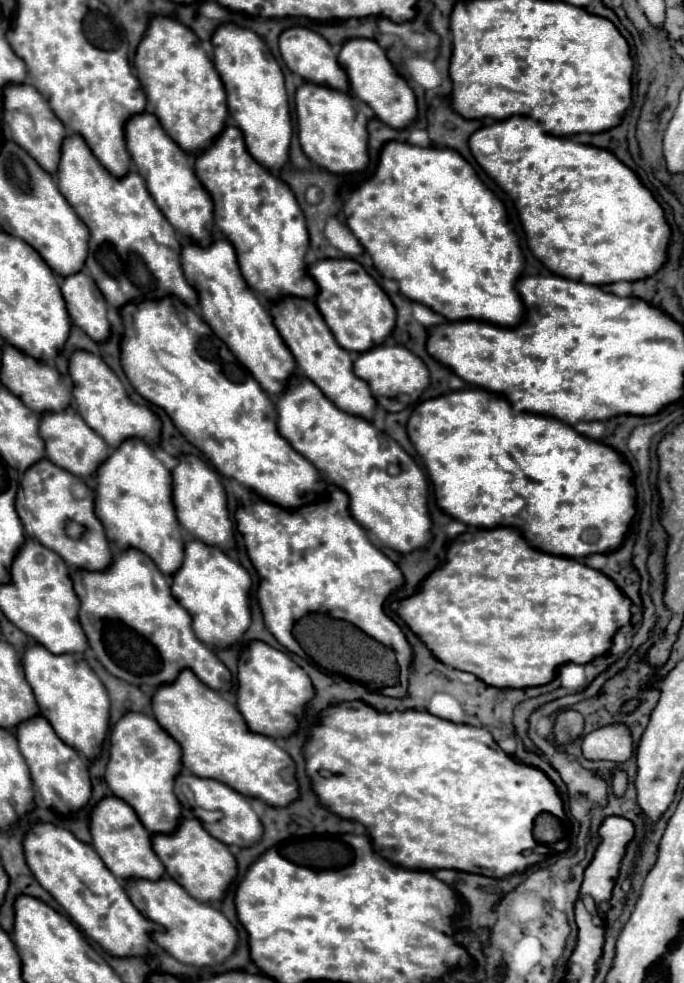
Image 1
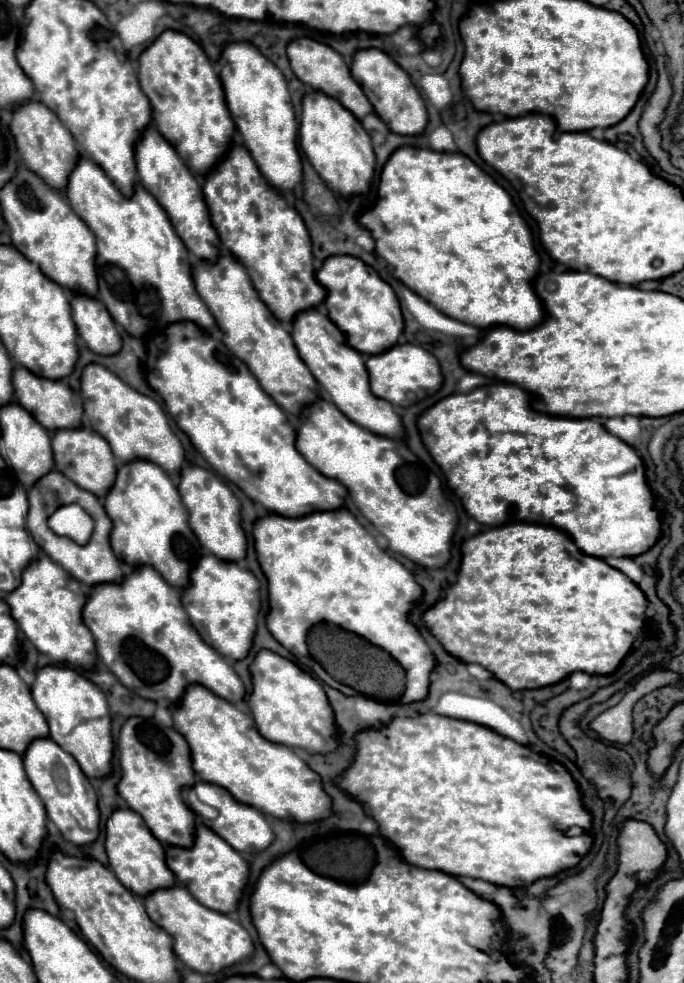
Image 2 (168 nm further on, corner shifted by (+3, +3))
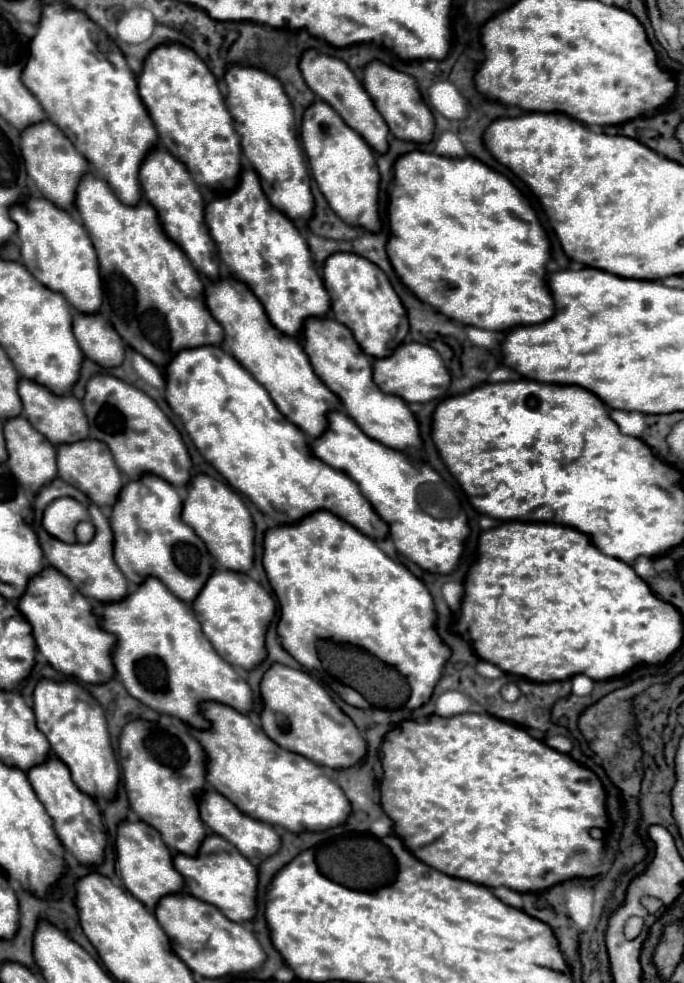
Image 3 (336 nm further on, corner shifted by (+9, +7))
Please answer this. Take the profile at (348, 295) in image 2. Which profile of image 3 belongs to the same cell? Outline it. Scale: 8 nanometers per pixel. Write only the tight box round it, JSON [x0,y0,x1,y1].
[324,254,410,356]

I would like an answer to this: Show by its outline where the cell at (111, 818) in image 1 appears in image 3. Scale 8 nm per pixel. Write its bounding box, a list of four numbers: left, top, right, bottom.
[116,820,184,912]

